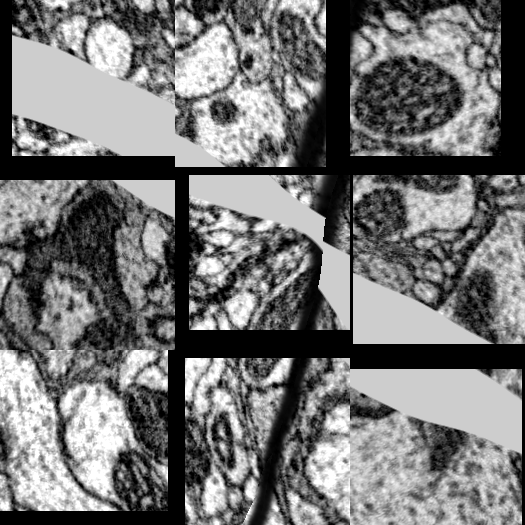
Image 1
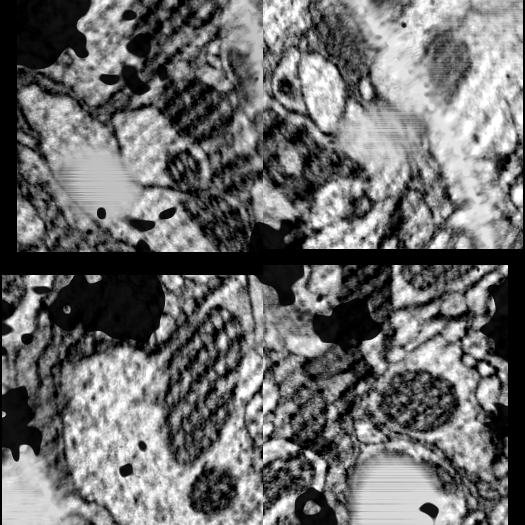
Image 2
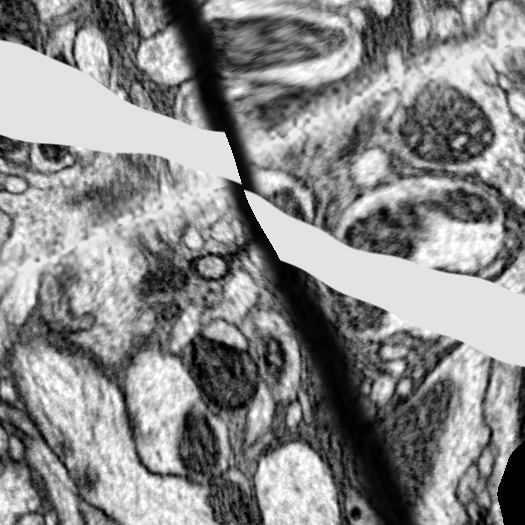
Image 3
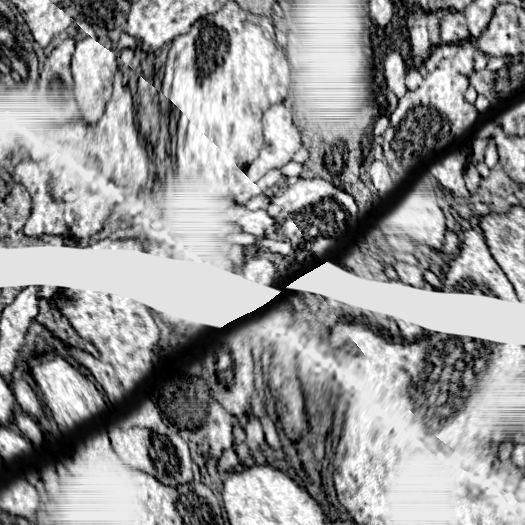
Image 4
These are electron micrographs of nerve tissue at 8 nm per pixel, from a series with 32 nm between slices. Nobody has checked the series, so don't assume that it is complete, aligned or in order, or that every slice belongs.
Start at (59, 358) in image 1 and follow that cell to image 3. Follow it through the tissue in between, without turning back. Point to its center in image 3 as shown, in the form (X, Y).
(108, 275)

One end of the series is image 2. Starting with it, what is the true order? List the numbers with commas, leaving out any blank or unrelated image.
2, 4, 3, 1

